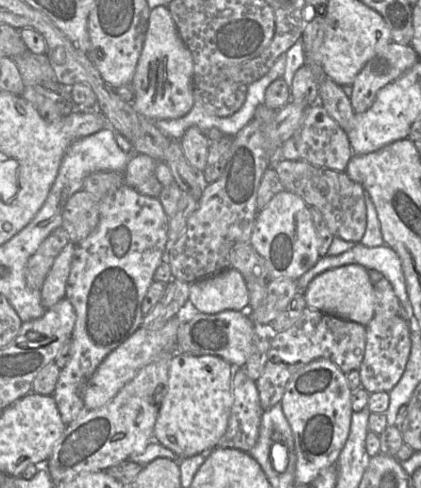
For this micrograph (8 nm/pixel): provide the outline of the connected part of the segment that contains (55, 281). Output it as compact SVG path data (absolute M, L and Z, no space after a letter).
M68 242L55 258L41 290L41 304L49 309L65 298L66 284L70 273L75 244Z

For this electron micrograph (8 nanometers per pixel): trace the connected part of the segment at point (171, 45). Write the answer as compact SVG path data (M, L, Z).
M167 6L150 9L143 48L131 82L134 110L150 121L177 119L185 116L195 103L193 94L193 58L180 37Z

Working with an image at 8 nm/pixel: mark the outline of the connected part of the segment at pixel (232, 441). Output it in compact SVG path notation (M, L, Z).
M239 368L232 376L233 403L225 433L217 448L236 448L248 452L256 444L264 410L260 405L256 381Z

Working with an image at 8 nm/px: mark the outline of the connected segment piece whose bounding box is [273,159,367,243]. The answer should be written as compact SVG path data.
M281 159L273 169L284 189L297 194L309 207L320 211L334 236L354 243L361 241L367 224L365 190L361 184L351 180L345 171L317 167L304 160Z

